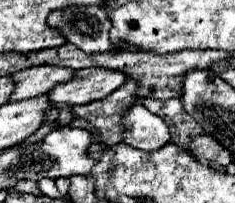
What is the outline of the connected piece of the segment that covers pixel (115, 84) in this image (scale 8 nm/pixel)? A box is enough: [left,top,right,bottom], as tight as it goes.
[48,69,126,105]

